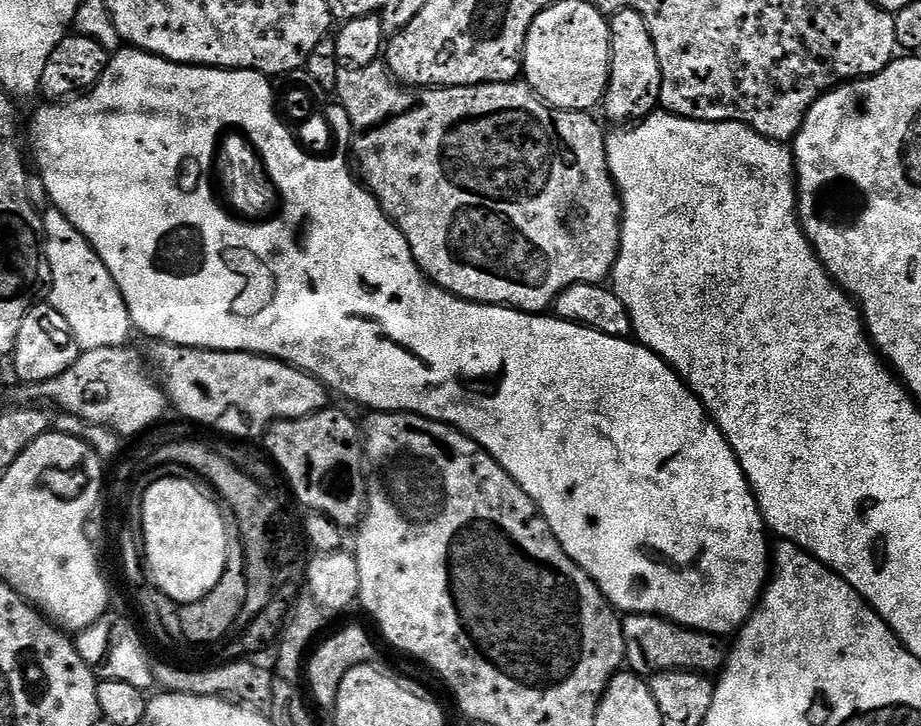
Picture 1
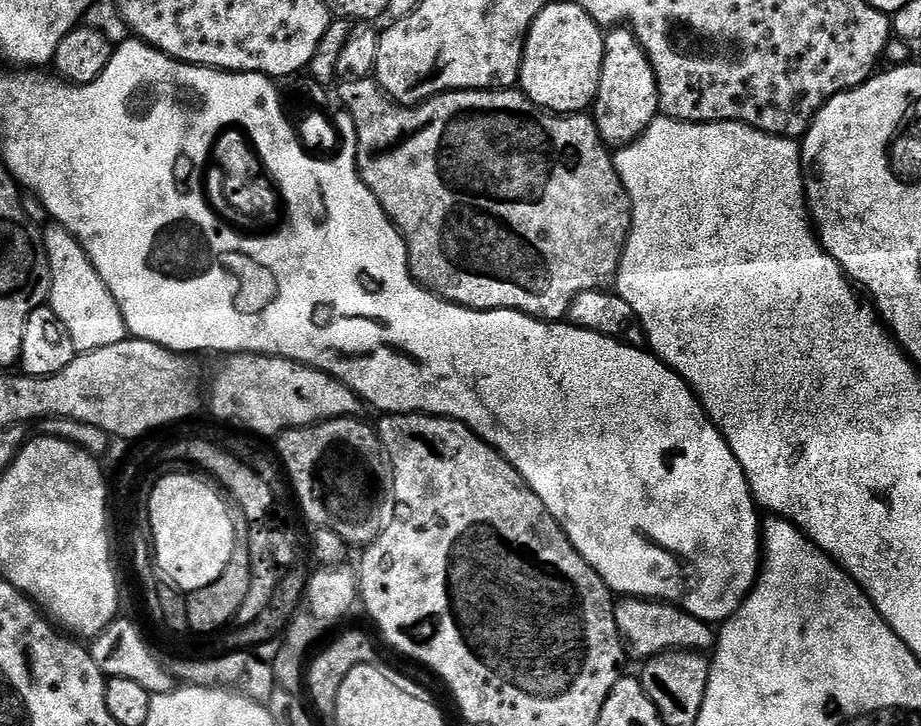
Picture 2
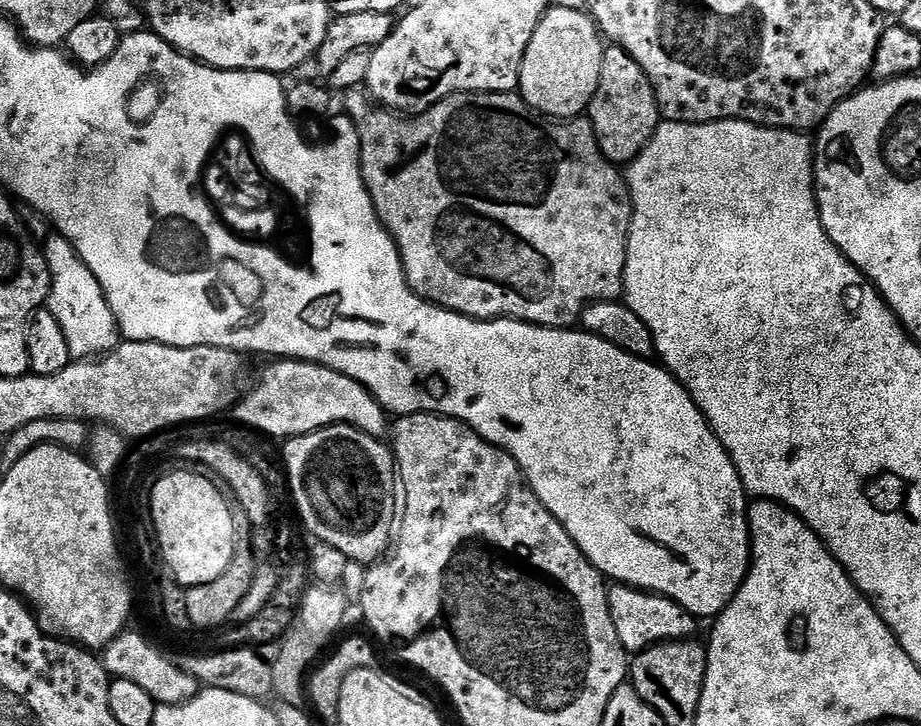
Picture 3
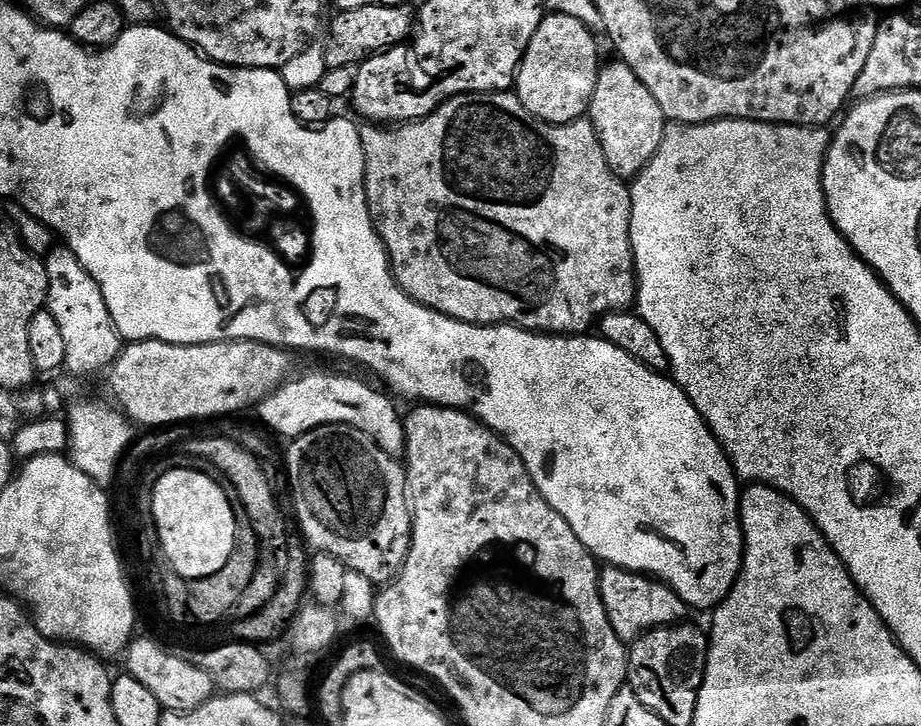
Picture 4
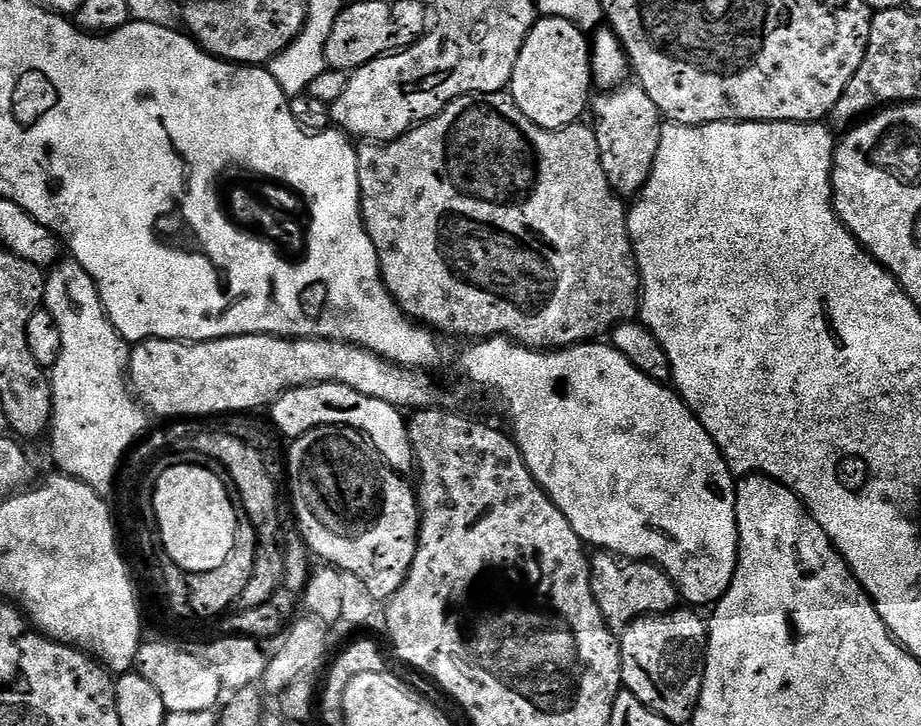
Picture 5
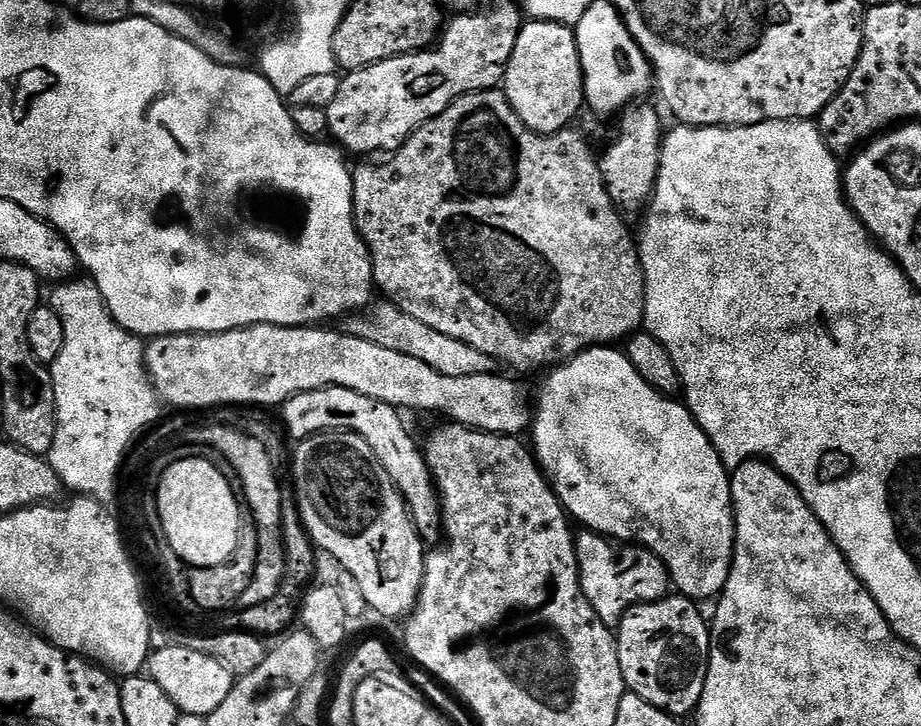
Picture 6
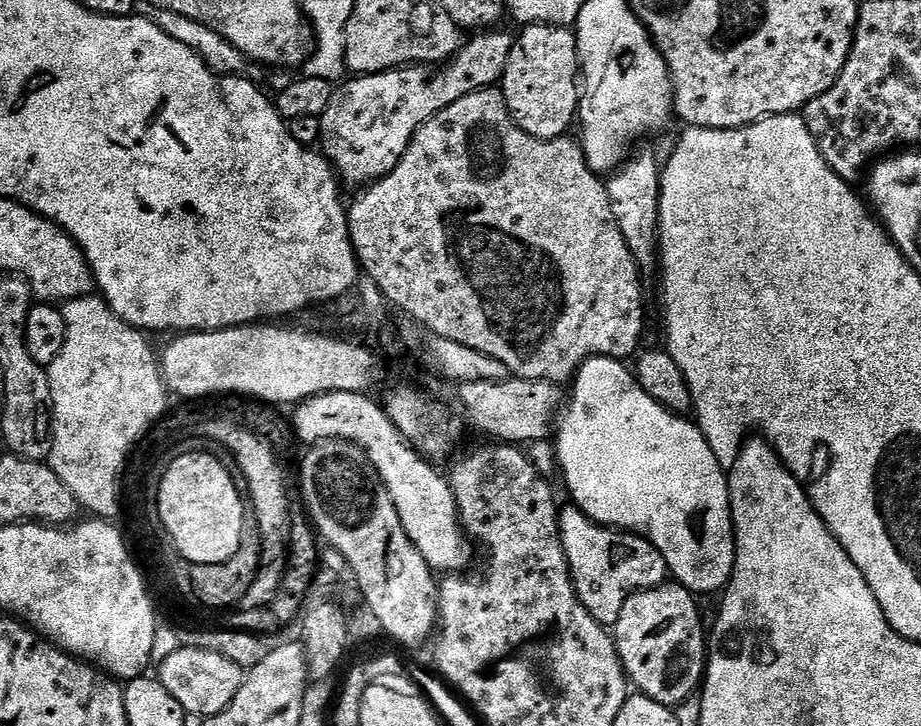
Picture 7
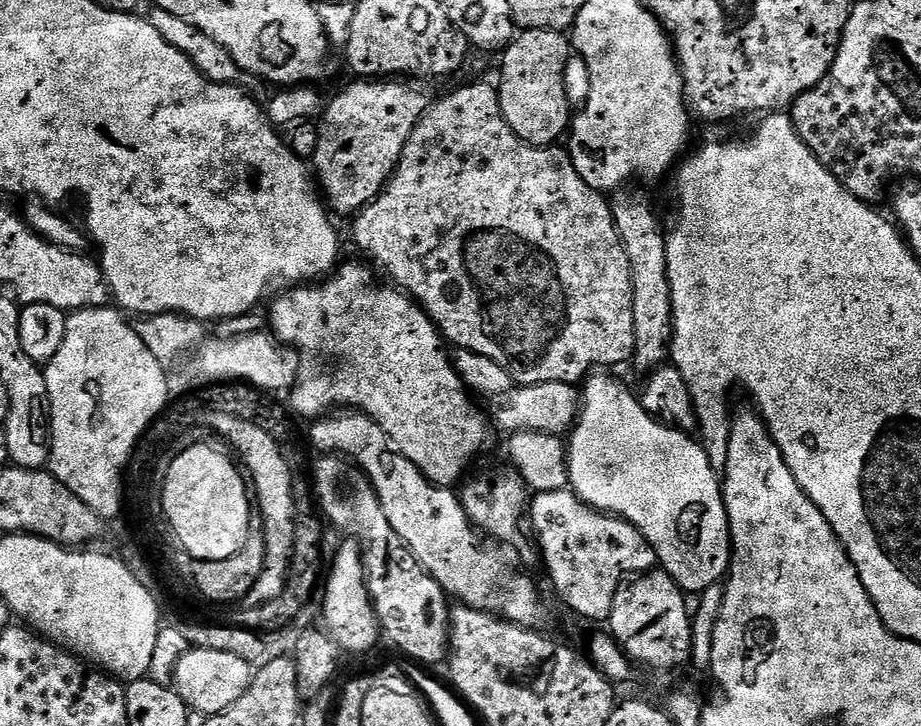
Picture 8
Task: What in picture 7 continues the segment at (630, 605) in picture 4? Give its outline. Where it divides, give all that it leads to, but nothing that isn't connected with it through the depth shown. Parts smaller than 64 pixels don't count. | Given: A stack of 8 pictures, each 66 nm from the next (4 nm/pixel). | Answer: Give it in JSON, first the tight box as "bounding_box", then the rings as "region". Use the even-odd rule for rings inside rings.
{"bounding_box":[560,506,669,629],"region":[[[575,506],[561,507],[560,542],[568,559],[568,570],[580,601],[605,628],[615,629],[618,614],[630,594],[650,590],[669,579],[668,563],[645,536],[596,524]]]}

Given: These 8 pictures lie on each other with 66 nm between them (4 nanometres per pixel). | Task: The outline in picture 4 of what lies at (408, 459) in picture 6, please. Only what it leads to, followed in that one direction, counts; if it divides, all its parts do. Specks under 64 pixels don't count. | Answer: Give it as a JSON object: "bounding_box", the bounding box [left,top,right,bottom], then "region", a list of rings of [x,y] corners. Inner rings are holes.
{"bounding_box":[259,372,406,457],"region":[[[308,372],[305,376],[298,376],[285,380],[265,400],[260,401],[259,423],[265,429],[271,430],[277,437],[295,438],[327,424],[345,424],[362,430],[362,434],[386,450],[386,454],[403,457],[406,446],[404,416],[392,405],[394,400],[391,395],[383,391],[380,393],[352,376],[331,376],[328,372]]]}

